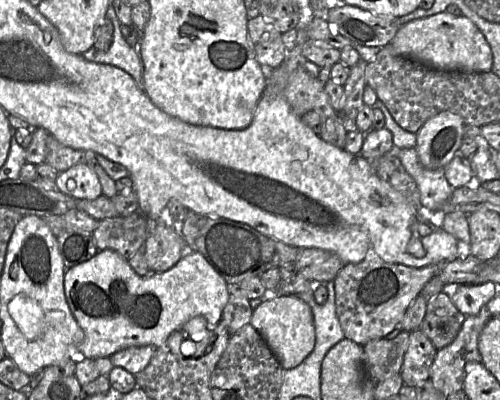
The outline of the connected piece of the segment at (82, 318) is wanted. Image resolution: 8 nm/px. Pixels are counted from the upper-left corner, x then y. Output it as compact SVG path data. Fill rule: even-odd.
M186 247L185 255L172 268L149 278L138 275L117 252L99 251L90 260L66 270L64 291L68 305L85 335L78 348L79 354L81 358L97 359L109 358L130 347L152 345L157 349L169 349L169 337L182 331L183 325L196 316L205 317L208 329L213 331L222 320L230 286L203 255Z

